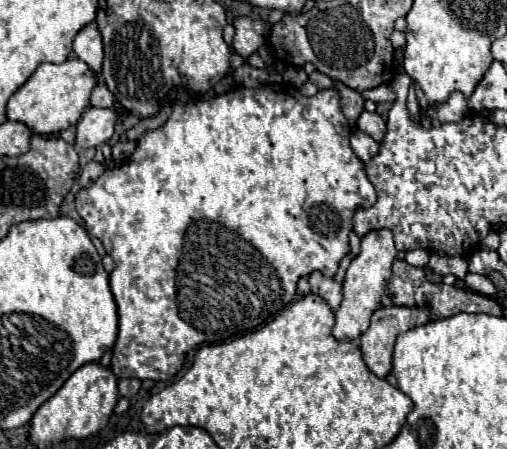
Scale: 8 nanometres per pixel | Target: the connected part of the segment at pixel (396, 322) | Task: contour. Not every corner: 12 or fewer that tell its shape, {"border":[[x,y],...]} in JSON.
{"border":[[381,307],[361,351],[377,377],[391,371],[401,331],[431,321],[429,307]]}

